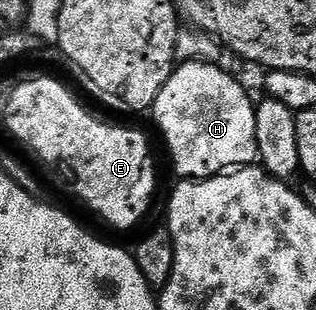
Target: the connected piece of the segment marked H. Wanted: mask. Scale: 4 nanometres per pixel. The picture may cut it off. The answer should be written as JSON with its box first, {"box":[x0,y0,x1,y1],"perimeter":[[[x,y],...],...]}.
{"box":[150,60,257,180],"perimeter":[[[188,60],[181,68],[180,65],[173,67],[170,78],[152,104],[150,116],[156,119],[168,143],[177,177],[209,180],[211,176],[257,163],[256,107],[247,90],[226,69],[204,60]]]}

